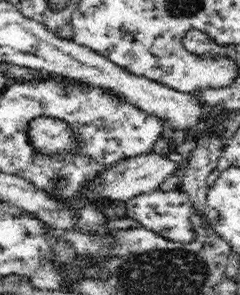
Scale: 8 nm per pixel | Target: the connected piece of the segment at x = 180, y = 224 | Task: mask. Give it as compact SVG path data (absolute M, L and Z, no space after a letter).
M160 189L153 192L137 195L126 201L126 213L128 217L138 220L143 228L151 229L171 241L189 243L195 238L195 232L191 228L189 217L193 215L193 204L189 202L187 194L181 189L163 192Z

